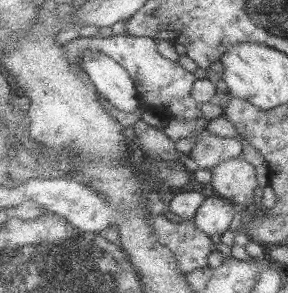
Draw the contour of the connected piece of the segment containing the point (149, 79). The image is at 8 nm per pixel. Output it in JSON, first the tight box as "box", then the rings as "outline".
{"box":[64,33,201,122],"outline":[[[125,33],[110,35],[105,38],[85,37],[75,38],[64,44],[69,57],[82,67],[82,55],[85,50],[97,50],[111,56],[115,61],[125,66],[125,69],[136,81],[140,99],[149,108],[167,122],[192,122],[201,118],[200,103],[193,97],[194,85],[198,79],[177,61],[171,61],[157,52],[157,40],[152,37],[135,37]]]}

